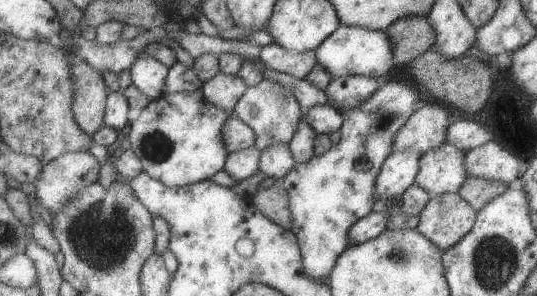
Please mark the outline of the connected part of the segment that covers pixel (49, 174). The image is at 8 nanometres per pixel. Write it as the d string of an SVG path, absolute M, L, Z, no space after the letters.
M88 151L68 152L44 163L42 172L33 182L39 203L50 216L52 212L62 210L62 204L66 204L80 188L97 182L100 165Z

